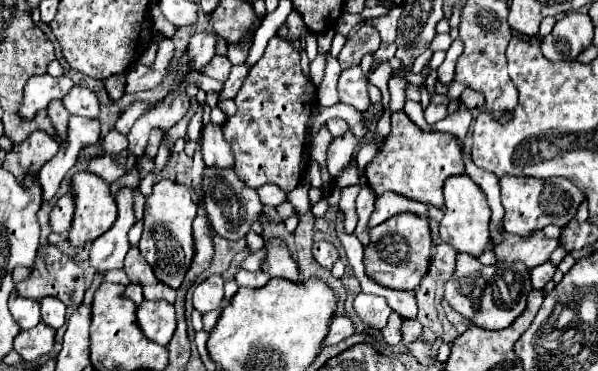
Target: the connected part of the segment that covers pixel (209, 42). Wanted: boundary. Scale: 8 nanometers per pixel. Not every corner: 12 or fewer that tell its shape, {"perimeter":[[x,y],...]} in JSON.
{"perimeter":[[212,30],[190,38],[188,52],[200,72],[216,54]]}

